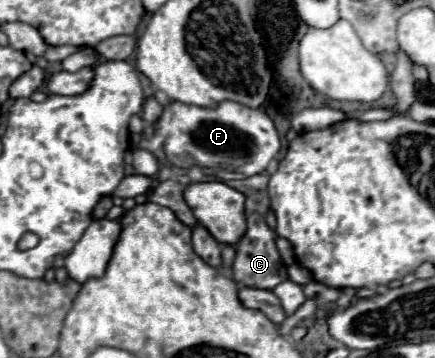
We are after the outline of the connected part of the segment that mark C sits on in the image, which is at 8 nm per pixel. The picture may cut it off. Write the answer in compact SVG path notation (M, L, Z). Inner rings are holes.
M260 213L248 215L248 229L236 245L236 259L232 265L232 273L234 281L240 287L256 287L256 289L274 289L276 285L288 279L286 265L282 263L280 253L276 249L276 233L268 227L268 223Z

